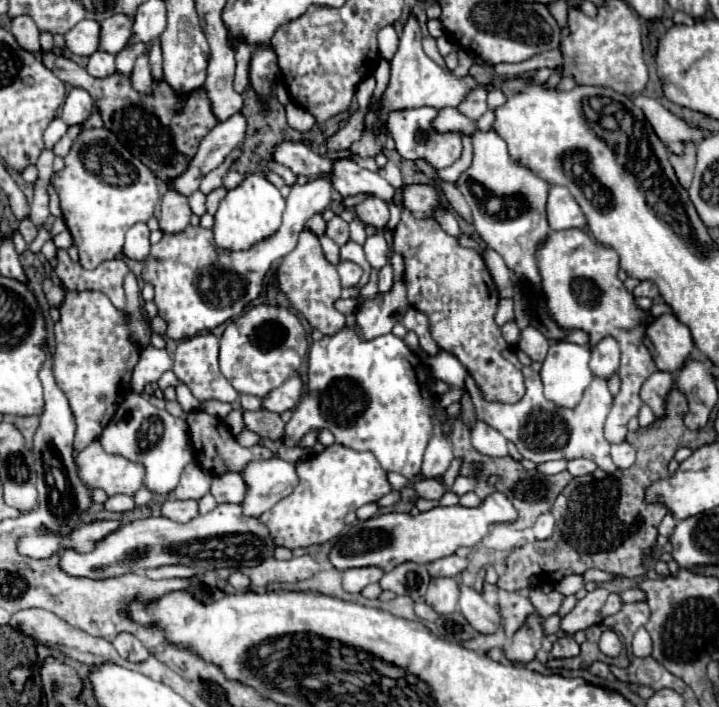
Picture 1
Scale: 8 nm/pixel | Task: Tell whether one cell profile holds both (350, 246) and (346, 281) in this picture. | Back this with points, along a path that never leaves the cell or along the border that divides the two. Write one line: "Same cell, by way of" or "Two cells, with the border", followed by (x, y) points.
Two cells, with the border (341, 259), (353, 261), (353, 263), (356, 263), (363, 269), (363, 276), (355, 286)

